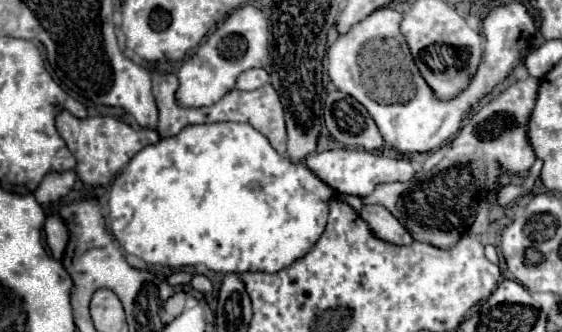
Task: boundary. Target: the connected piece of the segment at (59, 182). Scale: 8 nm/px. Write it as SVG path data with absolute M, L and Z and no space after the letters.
M51 172L51 176L45 176L43 178L43 184L39 184L39 188L35 190L35 198L41 206L45 204L51 204L51 202L57 202L61 200L75 184L77 176L75 172L63 172L59 176L55 176L55 172Z

